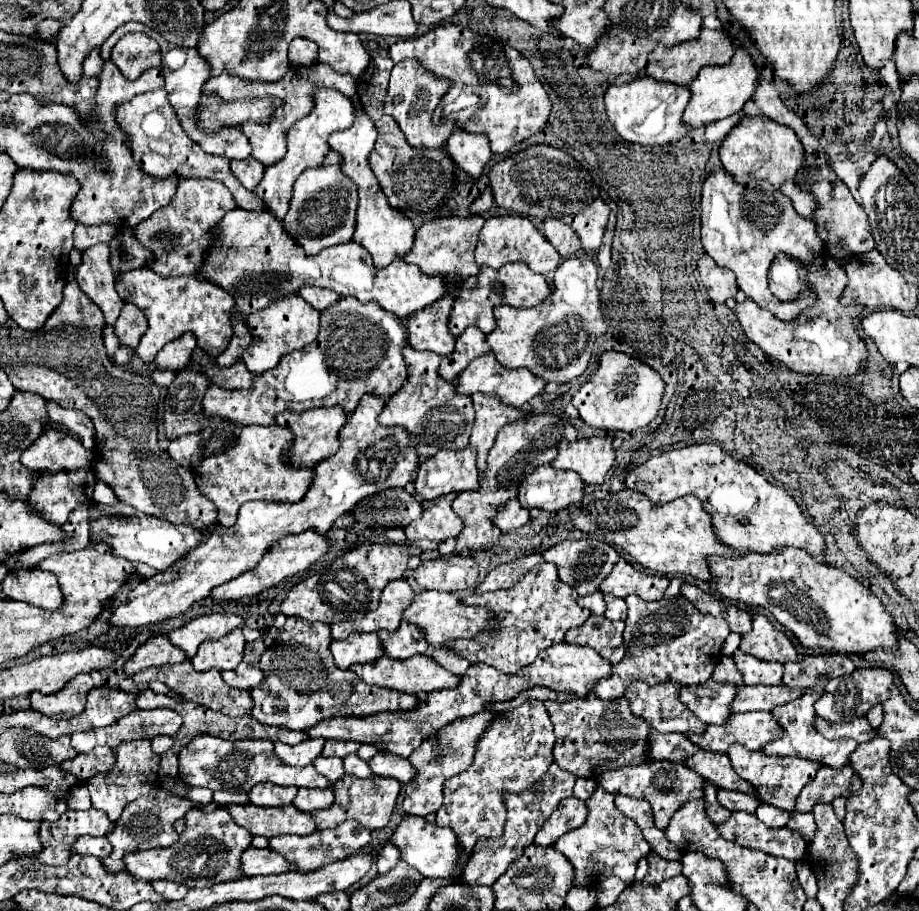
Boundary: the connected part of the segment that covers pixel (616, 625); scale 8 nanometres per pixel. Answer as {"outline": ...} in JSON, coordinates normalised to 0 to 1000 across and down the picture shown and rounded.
{"outline":[[[642,676],[635,687],[618,692],[616,705],[642,709],[655,722],[670,729],[681,718],[677,694],[679,694],[679,683],[664,683],[659,676]]]}

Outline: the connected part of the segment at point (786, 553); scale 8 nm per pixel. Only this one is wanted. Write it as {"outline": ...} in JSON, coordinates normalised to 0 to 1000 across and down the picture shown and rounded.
{"outline":[[[855,602],[842,608],[810,606],[801,615],[779,613],[773,617],[773,628],[790,656],[834,667],[851,687],[864,694],[875,711],[931,720],[951,711],[977,711],[973,676],[960,661],[925,630],[888,617],[875,604]]]}

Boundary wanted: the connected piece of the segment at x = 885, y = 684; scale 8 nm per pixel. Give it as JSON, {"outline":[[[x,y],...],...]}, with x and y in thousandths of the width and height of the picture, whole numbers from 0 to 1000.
{"outline":[[[936,733],[936,735],[929,735],[927,740],[905,744],[897,753],[897,762],[888,768],[886,779],[892,788],[897,788],[901,793],[923,793],[931,786],[940,786],[951,773],[964,771],[966,762],[968,762],[968,753],[971,753],[971,738],[968,735],[964,735],[964,733]]]}

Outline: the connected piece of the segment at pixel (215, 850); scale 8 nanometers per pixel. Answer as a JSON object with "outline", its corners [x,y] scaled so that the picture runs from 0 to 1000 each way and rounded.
{"outline":[[[237,885],[233,891],[220,891],[209,887],[202,896],[200,915],[189,929],[165,931],[157,935],[144,935],[135,940],[135,955],[152,966],[187,966],[205,975],[222,975],[239,968],[250,968],[261,964],[261,940],[272,929],[274,915],[257,907],[244,885]]]}

